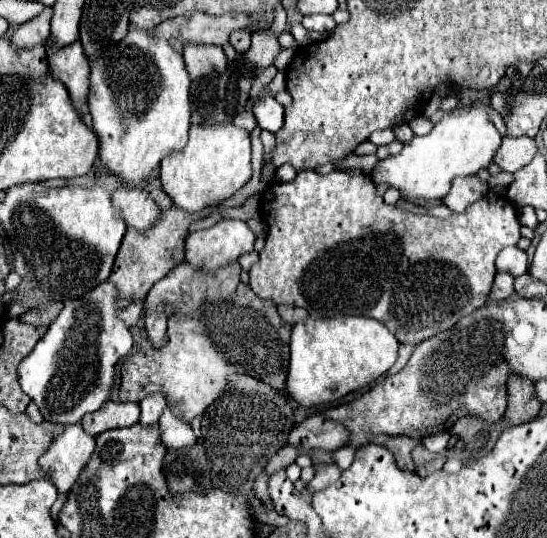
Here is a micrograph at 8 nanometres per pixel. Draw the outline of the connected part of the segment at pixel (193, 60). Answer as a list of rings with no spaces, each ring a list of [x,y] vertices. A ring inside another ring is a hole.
[[[187,44],[183,48],[185,66],[191,78],[201,78],[211,72],[225,72],[227,70],[227,58],[223,54],[221,46],[193,46]]]

